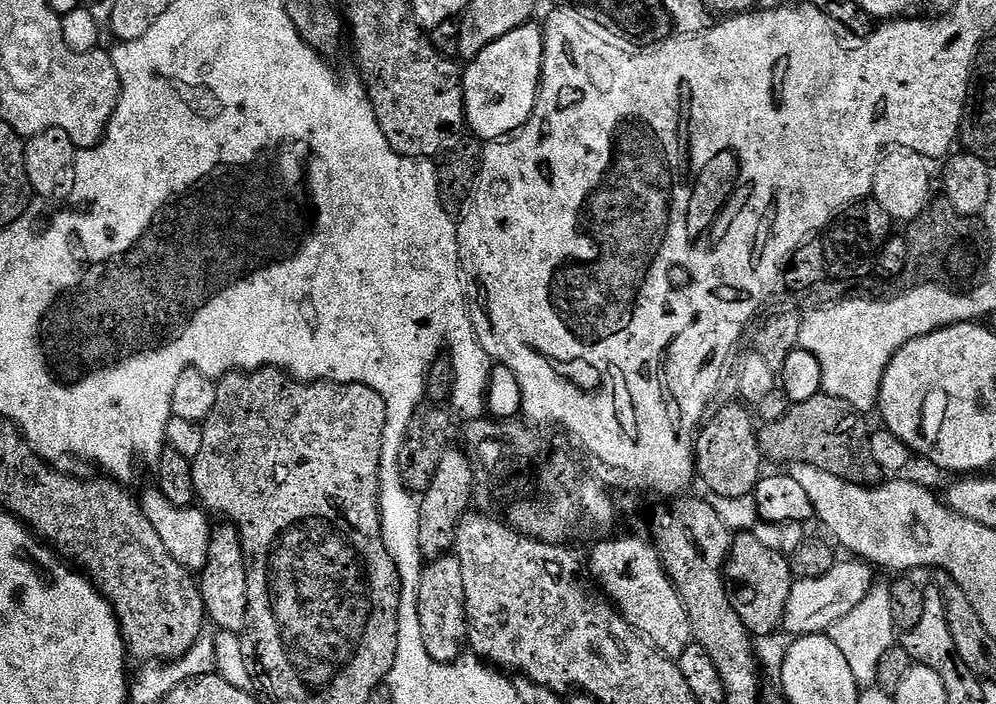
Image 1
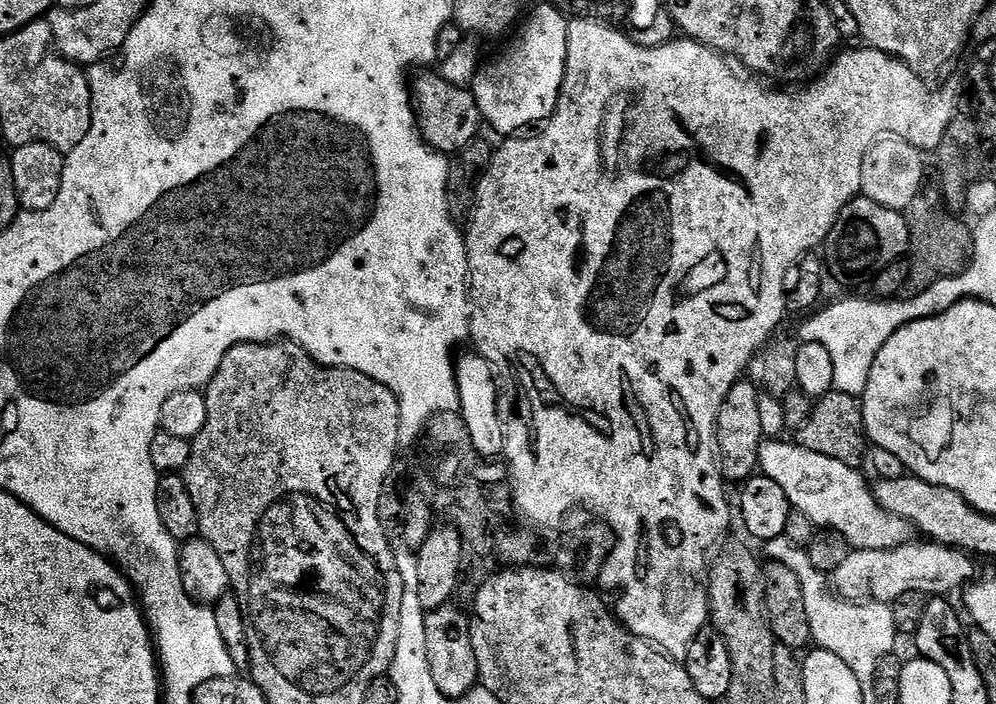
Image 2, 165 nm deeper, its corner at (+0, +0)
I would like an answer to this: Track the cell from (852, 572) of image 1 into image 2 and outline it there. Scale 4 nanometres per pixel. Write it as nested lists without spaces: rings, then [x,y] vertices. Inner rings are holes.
[[[909,542],[890,550],[857,548],[849,551],[846,562],[830,573],[830,583],[836,595],[843,600],[891,605],[893,600],[902,598],[902,594],[911,592],[921,592],[929,598],[944,598],[949,595],[947,592],[959,593],[977,579],[977,561],[969,553],[949,548],[947,544],[916,543]]]

